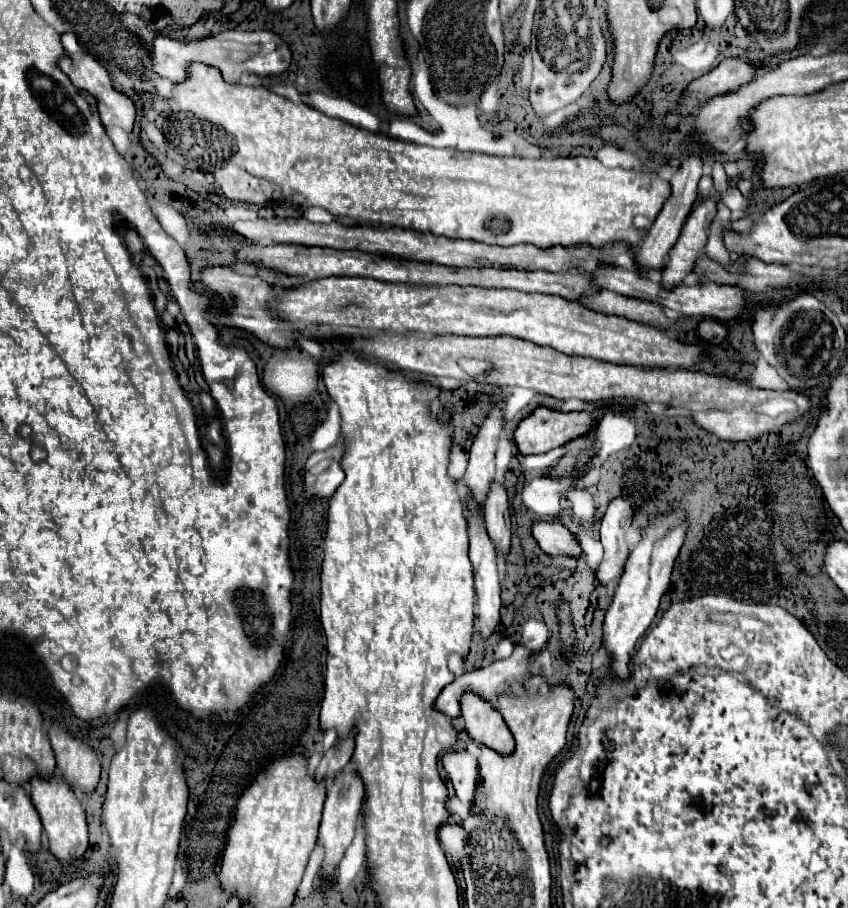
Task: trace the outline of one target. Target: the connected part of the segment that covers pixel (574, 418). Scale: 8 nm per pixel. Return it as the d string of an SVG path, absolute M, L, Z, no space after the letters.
M535 408L527 418L523 418L515 430L515 444L523 456L543 454L563 442L575 438L575 434L587 432L587 422L591 418L601 420L603 410L595 412L559 412L549 408Z

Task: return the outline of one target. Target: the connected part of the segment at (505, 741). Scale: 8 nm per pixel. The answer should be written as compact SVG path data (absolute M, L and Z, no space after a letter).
M463 694L461 698L461 716L465 720L467 734L479 742L495 750L501 756L511 756L515 750L513 734L509 732L503 716L477 694Z

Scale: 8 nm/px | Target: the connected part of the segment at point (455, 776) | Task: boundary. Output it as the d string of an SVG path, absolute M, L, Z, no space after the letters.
M449 752L443 756L443 766L453 782L457 798L471 808L475 802L475 792L479 788L479 762L471 752Z

